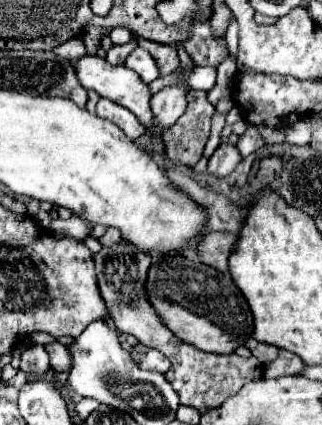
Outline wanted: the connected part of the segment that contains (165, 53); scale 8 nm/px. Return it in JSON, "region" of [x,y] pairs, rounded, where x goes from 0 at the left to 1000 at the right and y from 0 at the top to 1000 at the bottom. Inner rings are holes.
{"region":[[[429,92],[429,106],[453,120],[466,120],[466,129],[478,129],[478,144],[491,148],[491,162],[497,162],[497,181],[528,176],[559,158],[559,139],[553,139],[553,125],[540,111],[478,101],[460,92]]]}

